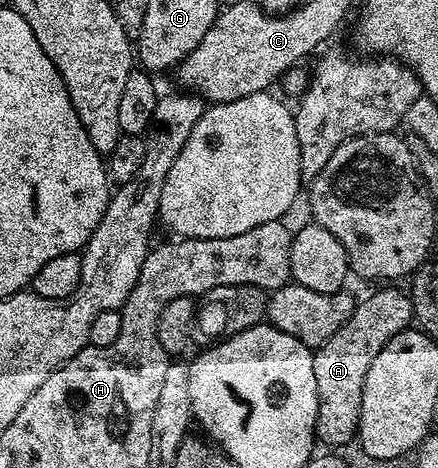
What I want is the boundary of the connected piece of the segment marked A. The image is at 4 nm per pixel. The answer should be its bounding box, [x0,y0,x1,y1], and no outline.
[314,287,414,447]

